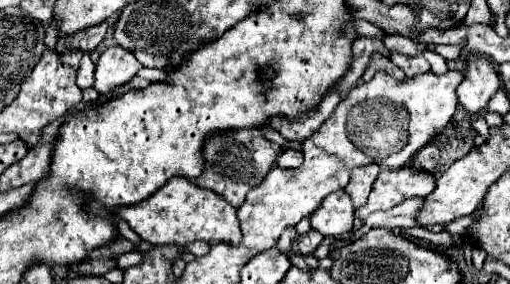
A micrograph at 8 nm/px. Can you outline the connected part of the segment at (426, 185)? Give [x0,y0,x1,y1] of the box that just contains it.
[354,167,436,221]

